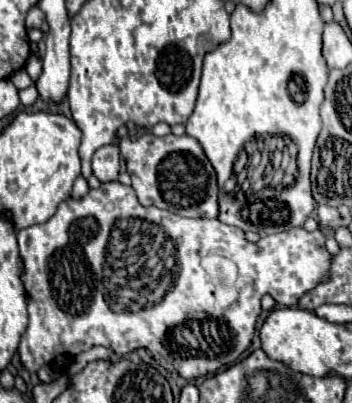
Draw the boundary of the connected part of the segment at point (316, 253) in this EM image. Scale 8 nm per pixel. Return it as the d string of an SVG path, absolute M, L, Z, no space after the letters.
M119 181L103 183L101 189L89 189L89 193L83 199L63 201L59 205L57 213L49 221L39 223L39 225L31 225L27 229L19 229L17 239L19 239L19 251L21 251L21 257L23 257L23 269L25 269L23 281L25 281L27 303L29 303L29 327L21 337L19 355L21 355L21 363L31 373L39 371L39 367L43 367L43 365L49 365L49 367L63 371L63 369L69 367L71 359L77 353L87 351L95 345L111 347L115 351L115 355L113 355L115 359L131 353L133 349L145 347L145 349L157 353L159 361L163 359L165 369L179 371L179 375L183 379L195 379L195 377L217 373L217 371L227 369L233 363L237 363L237 359L243 355L243 351L249 349L253 333L255 333L255 321L261 313L261 297L265 293L269 293L280 305L297 306L299 299L309 289L315 289L319 283L327 281L329 267L331 267L331 255L325 249L325 235L321 233L321 229L305 231L303 227L297 227L297 229L289 229L287 233L267 235L267 237L261 237L257 243L249 243L241 229L225 225L219 219L189 219L189 217L181 217L181 215L157 209L157 207L145 209L143 205L139 205L135 191L129 185L123 185Z

